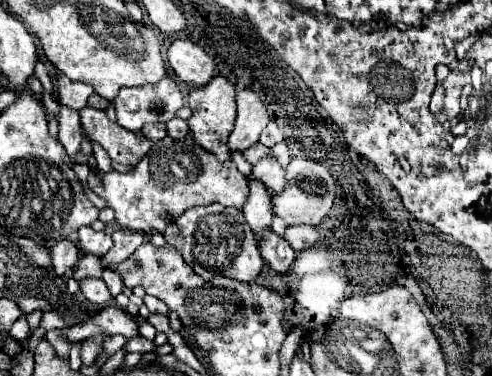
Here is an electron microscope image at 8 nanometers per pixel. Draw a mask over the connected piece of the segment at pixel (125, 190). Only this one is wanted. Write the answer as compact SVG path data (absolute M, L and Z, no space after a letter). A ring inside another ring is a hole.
M190 133L184 139L164 137L156 141L150 149L150 159L142 159L130 173L90 173L88 187L114 209L118 225L142 233L152 229L164 233L170 221L194 205L210 205L218 201L226 207L242 209L250 191L246 177L238 173L234 161L218 163L212 153L194 143Z

